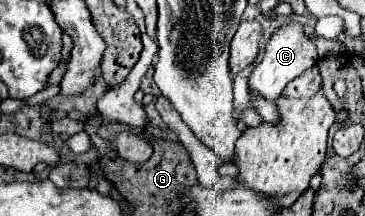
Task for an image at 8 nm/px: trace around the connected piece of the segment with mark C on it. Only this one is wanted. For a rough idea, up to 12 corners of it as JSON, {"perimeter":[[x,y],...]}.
{"perimeter":[[303,25],[279,27],[249,87],[277,99],[317,63]]}

